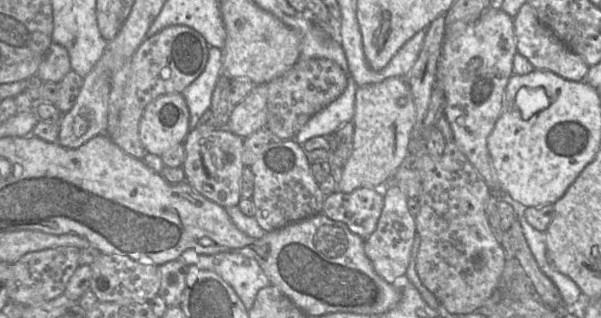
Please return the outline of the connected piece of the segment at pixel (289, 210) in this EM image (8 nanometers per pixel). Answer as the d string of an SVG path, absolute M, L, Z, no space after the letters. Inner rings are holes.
M295 139L273 142L250 168L255 176L251 198L256 211L254 218L265 232L322 213L326 196L312 175L307 152Z

